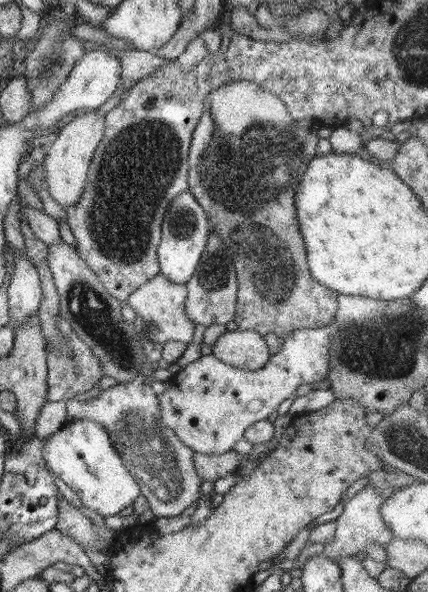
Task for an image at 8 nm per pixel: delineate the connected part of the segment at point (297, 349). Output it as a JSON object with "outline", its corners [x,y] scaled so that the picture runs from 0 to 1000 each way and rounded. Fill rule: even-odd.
{"outline":[[[790,498],[790,524],[773,547],[745,556],[692,556],[664,569],[657,593],[633,598],[610,623],[586,627],[521,613],[498,598],[465,601],[390,644],[395,654],[369,671],[371,713],[409,730],[437,755],[474,767],[544,760],[570,728],[600,711],[624,709],[652,684],[689,667],[699,650],[759,644],[771,579],[797,546],[843,546],[895,530],[904,508]],[[792,549],[792,552],[787,552]]]}

